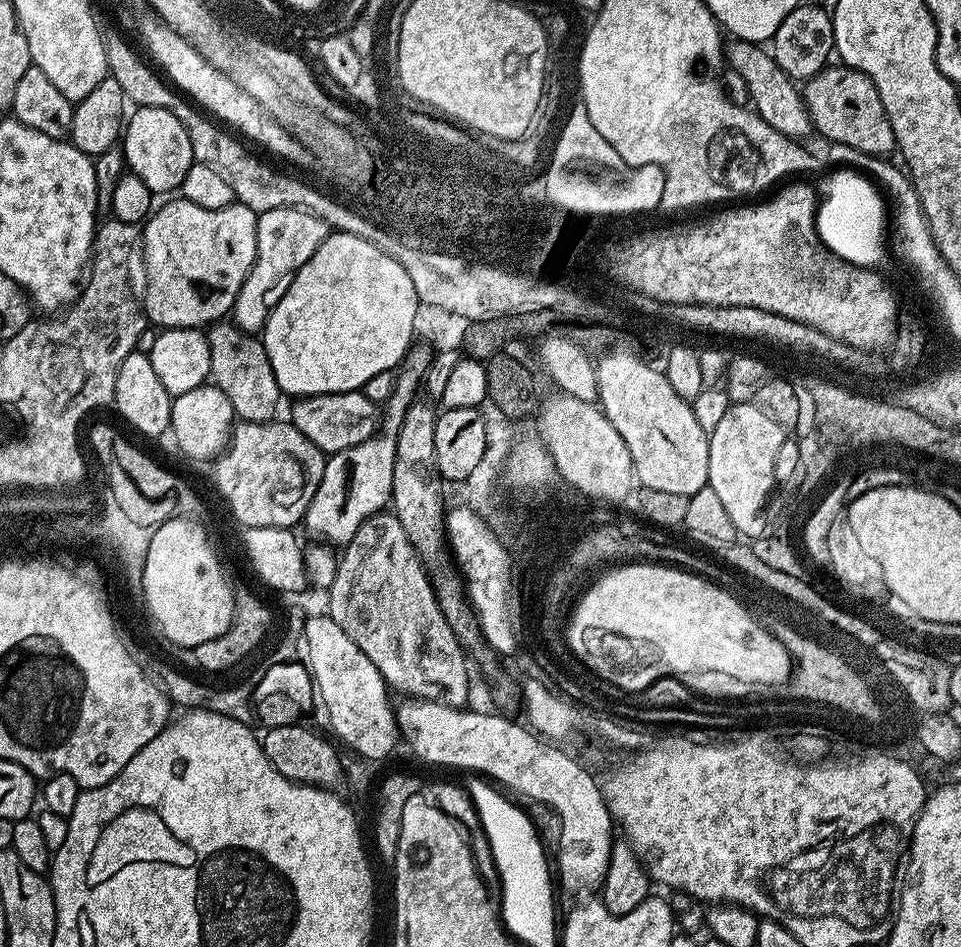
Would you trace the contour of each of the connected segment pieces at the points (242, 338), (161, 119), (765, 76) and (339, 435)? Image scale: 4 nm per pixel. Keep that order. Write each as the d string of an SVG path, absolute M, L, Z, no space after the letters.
M217 322L207 329L206 335L210 346L211 383L220 388L226 398L230 398L233 413L241 421L271 421L282 393L274 378L263 339L259 335L244 332L234 322Z
M165 108L135 109L136 113L127 117L122 133L124 163L133 176L142 178L153 194L175 193L186 178L186 170L194 163L192 147L187 130Z
M735 41L733 45L727 63L729 60L731 68L744 80L760 117L779 133L795 140L804 140L809 133L812 134L814 123L799 87L781 70L771 53L755 41Z
M360 390L354 392L327 392L325 396L297 399L293 404L296 405L292 408L290 423L306 438L310 438L310 442L314 442L314 446L321 448L325 454L341 452L347 448L366 443L368 439L371 439L377 433L375 430L380 424L380 411L382 411L381 405L375 404L370 397L365 396L363 391Z

